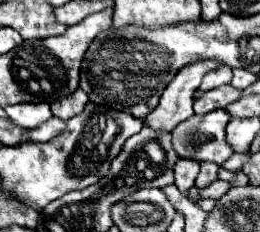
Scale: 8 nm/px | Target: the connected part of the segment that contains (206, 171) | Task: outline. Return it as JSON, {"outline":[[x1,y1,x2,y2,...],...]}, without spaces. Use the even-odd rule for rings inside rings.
{"outline":[[202,162,200,164,200,172,196,176,196,186,208,186,216,180,216,174,218,174,220,166,212,164,212,162]]}

